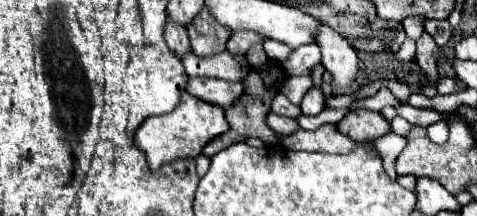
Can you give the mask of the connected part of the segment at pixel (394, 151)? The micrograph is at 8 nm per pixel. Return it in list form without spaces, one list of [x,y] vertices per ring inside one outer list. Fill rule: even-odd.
[[[388,133],[386,137],[376,139],[374,145],[376,145],[376,149],[378,149],[380,155],[382,155],[386,173],[388,173],[390,177],[398,177],[396,171],[394,171],[394,161],[396,161],[396,157],[400,155],[400,151],[406,147],[406,139],[400,137],[400,135],[396,135],[396,133]]]

